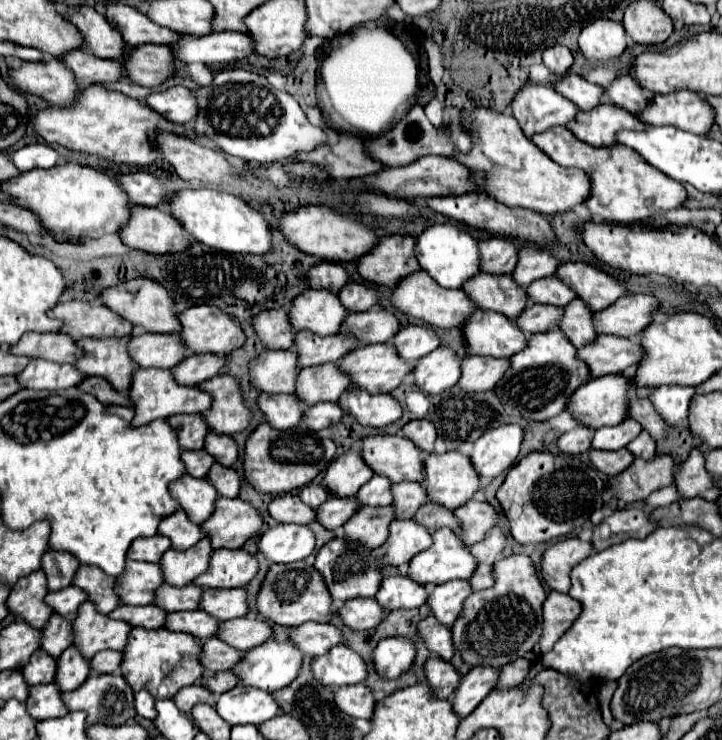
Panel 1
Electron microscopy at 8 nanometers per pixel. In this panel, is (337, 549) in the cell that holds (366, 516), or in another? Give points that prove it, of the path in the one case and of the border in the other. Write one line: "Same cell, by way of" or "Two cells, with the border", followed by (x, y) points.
Two cells, with the border (340, 534), (348, 542), (359, 542), (360, 546), (368, 547), (368, 550), (376, 551)

